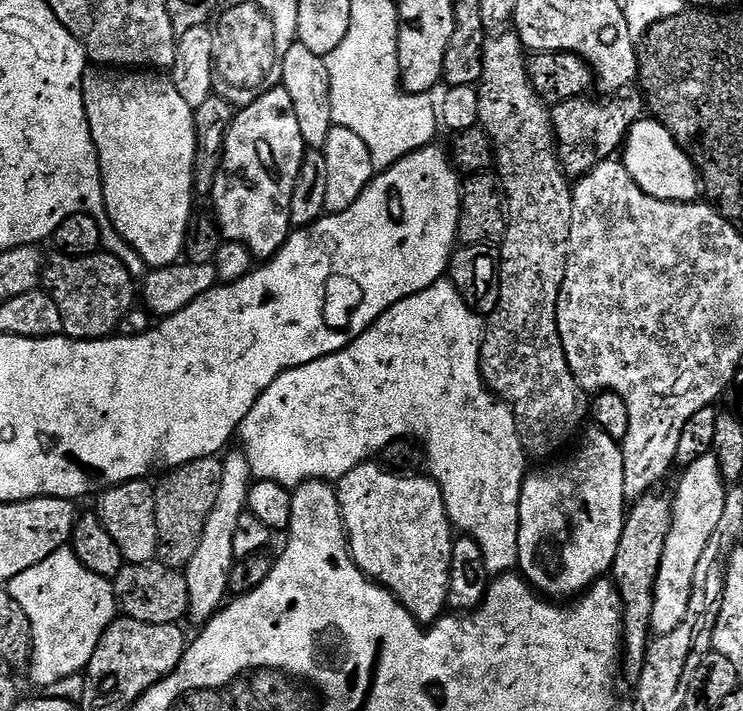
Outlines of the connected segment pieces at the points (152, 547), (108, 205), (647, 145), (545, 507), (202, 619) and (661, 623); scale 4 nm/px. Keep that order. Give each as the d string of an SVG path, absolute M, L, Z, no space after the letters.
M151 479L127 480L125 484L114 484L99 493L95 515L99 516L102 526L114 538L118 550L122 550L122 558L125 564L151 564L157 559L158 550L158 526L156 525L156 489Z
M96 66L85 71L82 90L84 91L86 118L90 126L90 134L94 138L94 146L100 163L100 177L104 183L104 210L107 219L112 219L117 234L149 264L149 269L171 268L185 255L188 228L194 219L192 191L195 190L196 183L198 183L196 175L196 113L194 109L188 105L186 98L182 98L182 94L178 94L178 90L167 75L157 74L152 70L113 70L107 66Z
M641 118L627 129L628 141L624 144L624 156L622 163L632 175L632 181L646 193L659 200L673 200L679 204L690 204L699 201L702 196L702 181L699 172L691 158L676 144L676 139L663 128L655 118Z
M595 426L589 428L584 436L584 445L569 460L540 468L537 472L529 471L524 477L520 495L518 568L524 579L548 598L575 597L605 574L611 573L612 563L618 554L618 542L622 542L626 515L624 449L614 438L610 438L610 434Z
M229 451L223 457L224 469L218 498L214 502L214 510L210 510L210 518L206 518L206 530L202 530L202 542L198 542L198 550L194 550L194 558L190 558L186 569L188 577L187 619L193 620L196 626L207 624L220 611L225 603L224 595L228 592L228 579L232 576L232 564L235 565L238 560L234 552L234 532L238 527L238 518L248 507L248 490L254 477L248 465L248 457L243 451L231 452Z
M709 454L683 469L684 477L676 488L672 501L672 525L666 534L666 548L662 550L662 562L658 566L658 578L653 586L653 633L665 636L682 622L686 606L690 604L690 590L694 586L694 570L697 569L706 544L713 537L721 515L726 491L726 481L720 472L720 457Z

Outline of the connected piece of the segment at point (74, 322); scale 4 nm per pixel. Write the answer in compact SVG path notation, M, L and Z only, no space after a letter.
M107 250L93 256L53 255L45 263L43 291L54 298L58 314L62 314L63 335L70 340L106 340L128 316L132 303L138 300L138 288L132 285L128 268Z

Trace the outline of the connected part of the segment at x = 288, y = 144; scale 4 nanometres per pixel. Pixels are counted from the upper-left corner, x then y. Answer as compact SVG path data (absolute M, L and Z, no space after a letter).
M272 86L261 91L251 104L243 105L235 113L224 143L220 170L211 181L212 204L216 207L214 219L225 241L238 238L239 244L245 244L251 249L253 257L264 262L275 256L290 235L290 198L298 182L305 151L302 130L298 130L298 117L294 115L294 102L290 102L290 94L286 94L282 86Z

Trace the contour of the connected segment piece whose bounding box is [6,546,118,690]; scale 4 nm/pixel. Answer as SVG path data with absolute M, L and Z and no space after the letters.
M71 547L59 548L50 558L42 558L30 570L22 570L18 578L8 581L6 591L22 606L26 618L30 622L32 631L32 654L30 657L30 669L32 668L32 680L44 690L52 690L55 684L60 684L63 680L68 680L71 676L79 677L87 668L102 634L112 624L118 616L118 601L113 581L102 578L86 566L76 557Z

